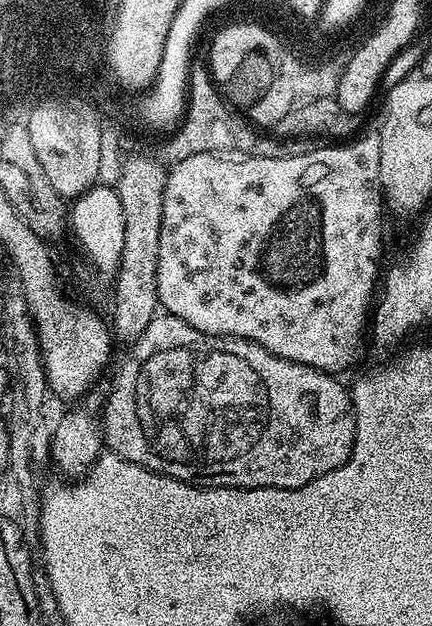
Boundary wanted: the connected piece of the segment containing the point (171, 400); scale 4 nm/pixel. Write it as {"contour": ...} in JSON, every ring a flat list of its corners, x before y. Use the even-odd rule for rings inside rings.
{"contour":[[158,313,137,342,132,344,130,351,133,352,130,353,129,360,118,369,113,392,105,403,105,419,103,415,103,443,114,455,146,467,148,471,157,471,161,475,170,475,173,479,191,483,194,487,274,487,288,491,315,481,323,473,331,473,331,469,339,469,339,465,353,456,355,399,347,387,337,380,340,378,334,377,330,372,302,363,292,363,246,339,208,335,168,313]]}

